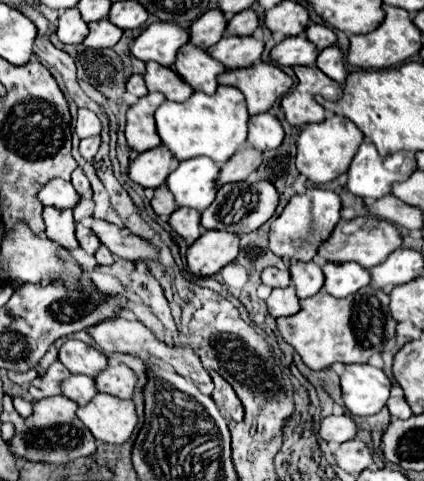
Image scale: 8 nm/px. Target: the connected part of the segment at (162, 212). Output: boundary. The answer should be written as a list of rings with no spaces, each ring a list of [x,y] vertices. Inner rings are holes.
[[[161,184],[159,188],[155,188],[151,206],[153,206],[153,210],[155,210],[157,216],[169,216],[169,214],[175,212],[175,208],[177,208],[175,198],[171,196],[171,190],[169,190],[165,184]]]

